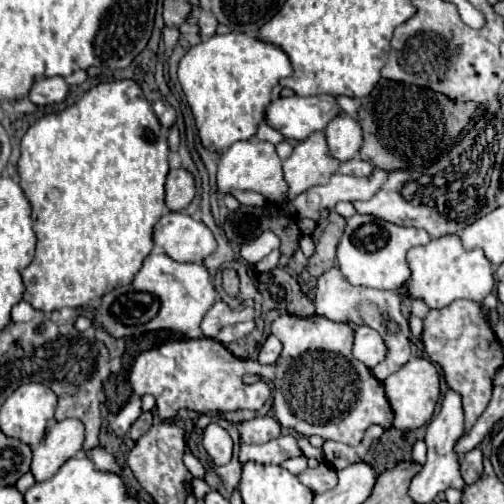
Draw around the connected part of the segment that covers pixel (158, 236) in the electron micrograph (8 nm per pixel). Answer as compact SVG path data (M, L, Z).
M165 212L153 230L153 242L179 262L201 262L215 250L211 230L189 214Z

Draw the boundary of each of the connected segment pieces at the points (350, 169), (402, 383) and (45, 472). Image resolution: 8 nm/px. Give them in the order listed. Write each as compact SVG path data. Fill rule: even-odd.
M353 158L349 162L343 162L337 170L339 174L351 174L351 176L357 176L357 178L363 178L363 176L371 176L373 172L373 166L361 158Z
M411 358L399 372L391 374L383 382L383 386L385 386L387 400L391 404L391 410L395 414L393 426L397 430L417 430L431 420L441 390L439 390L439 374L427 358Z
M63 420L49 426L41 444L33 450L31 474L35 482L51 478L81 448L83 448L83 424L79 420Z

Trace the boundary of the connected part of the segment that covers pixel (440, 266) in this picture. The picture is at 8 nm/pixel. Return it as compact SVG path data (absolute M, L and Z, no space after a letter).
M443 236L431 240L427 246L411 248L407 254L407 264L411 268L411 278L407 282L409 298L423 300L429 308L445 308L453 300L473 300L483 302L487 294L493 292L495 280L491 262L481 250L463 250L459 236Z

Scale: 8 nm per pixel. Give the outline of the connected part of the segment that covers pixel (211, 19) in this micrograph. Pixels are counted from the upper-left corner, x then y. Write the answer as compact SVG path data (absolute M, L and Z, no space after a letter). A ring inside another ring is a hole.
M201 10L199 12L199 30L201 30L201 38L211 38L217 30L217 20L211 12Z

